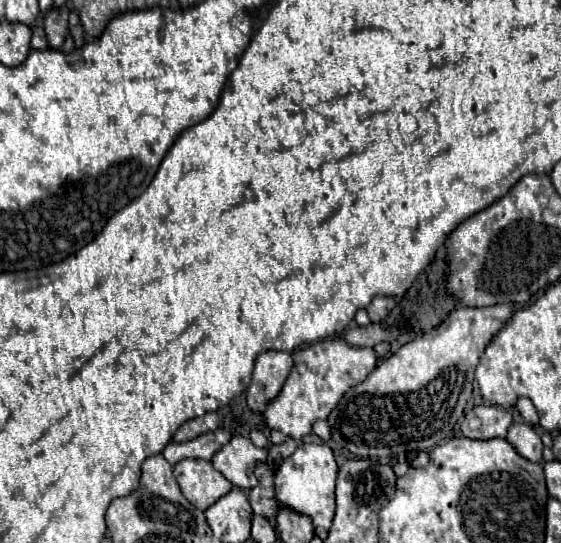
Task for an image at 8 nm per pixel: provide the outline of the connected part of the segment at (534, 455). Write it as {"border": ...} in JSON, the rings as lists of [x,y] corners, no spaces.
{"border":[[[514,422],[508,430],[506,440],[516,448],[516,452],[520,452],[520,456],[524,456],[530,462],[542,462],[542,450],[544,444],[538,436],[538,432],[524,422]]]}

